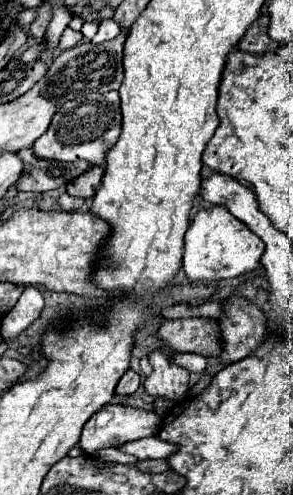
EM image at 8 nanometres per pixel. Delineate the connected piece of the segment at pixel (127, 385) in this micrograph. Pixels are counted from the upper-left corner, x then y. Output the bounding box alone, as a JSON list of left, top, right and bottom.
[115,370,141,394]

